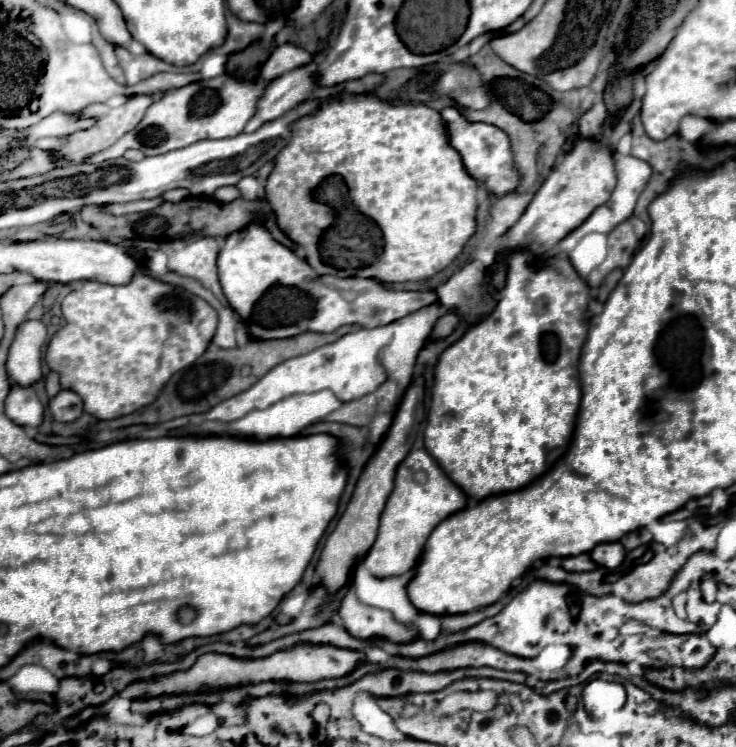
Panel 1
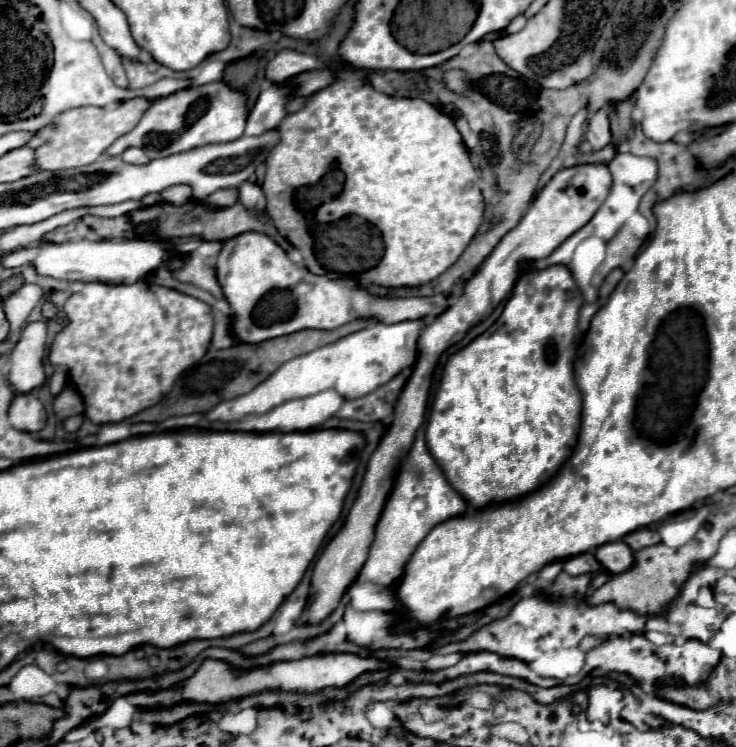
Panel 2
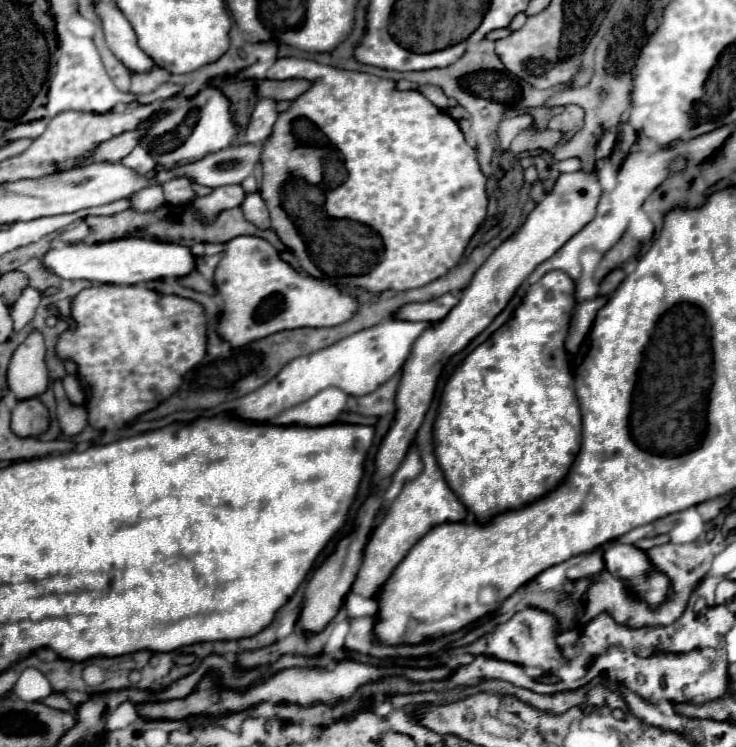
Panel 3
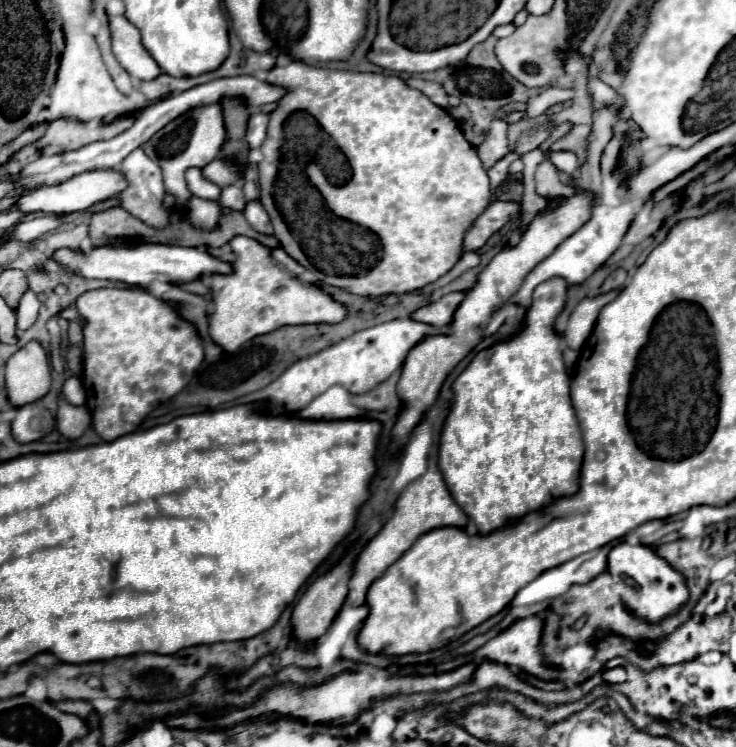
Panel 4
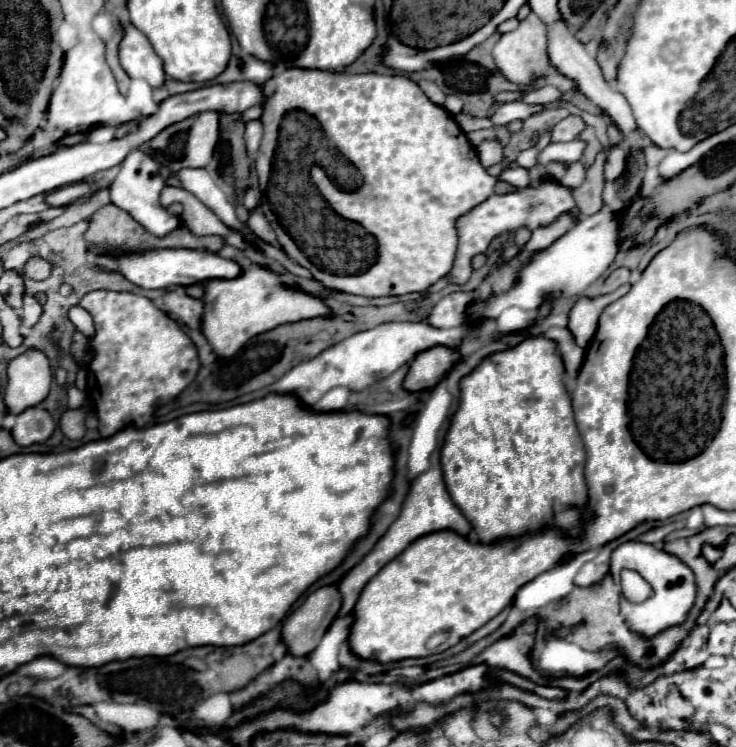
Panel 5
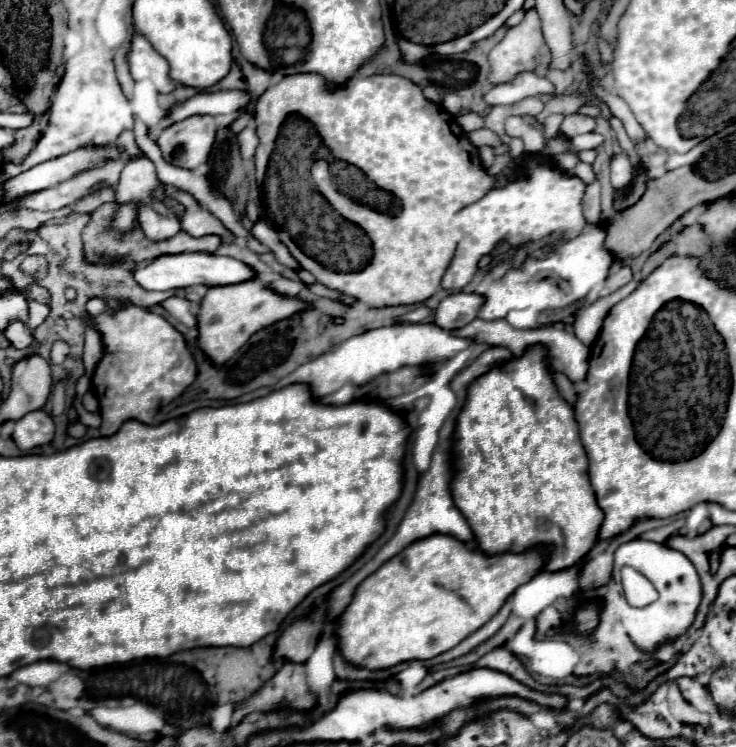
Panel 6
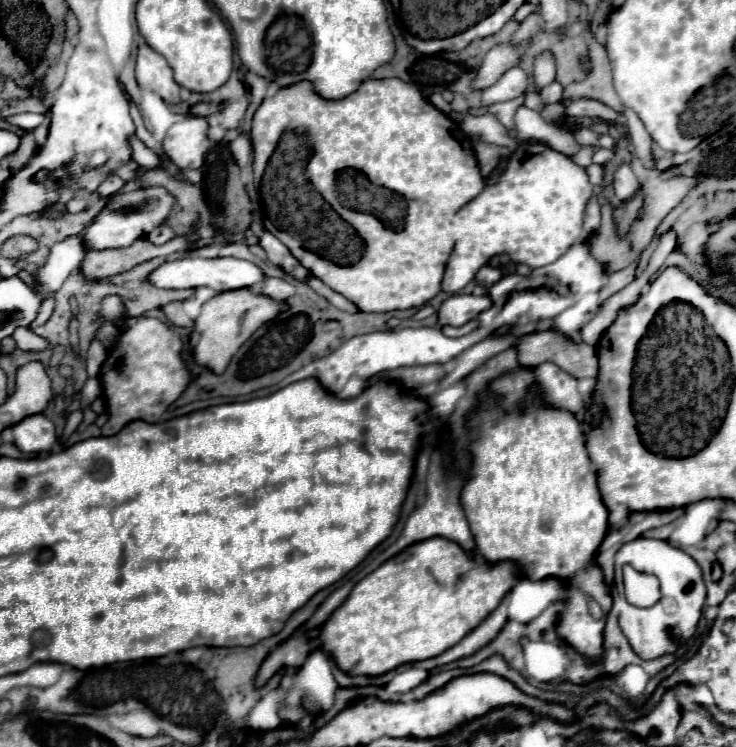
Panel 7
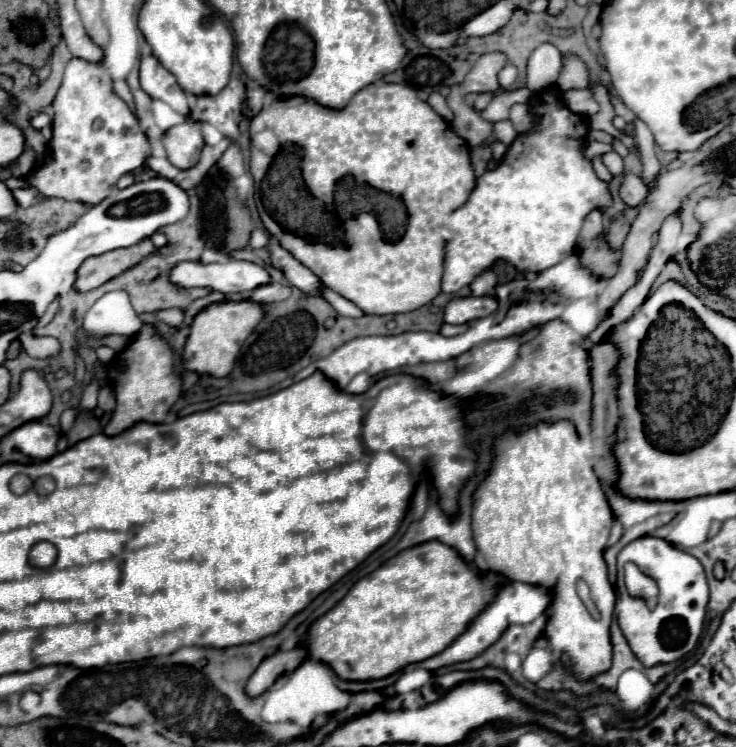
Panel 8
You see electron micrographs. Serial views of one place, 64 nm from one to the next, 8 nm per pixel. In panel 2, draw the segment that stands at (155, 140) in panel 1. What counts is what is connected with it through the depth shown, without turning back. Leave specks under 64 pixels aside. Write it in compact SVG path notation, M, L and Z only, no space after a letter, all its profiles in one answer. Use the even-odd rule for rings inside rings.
M212 82L200 88L186 88L152 102L150 110L142 116L138 126L118 138L108 150L106 156L118 156L126 148L142 148L148 158L166 158L178 152L188 152L206 144L222 144L238 140L244 134L246 126L246 96L234 92L224 82Z

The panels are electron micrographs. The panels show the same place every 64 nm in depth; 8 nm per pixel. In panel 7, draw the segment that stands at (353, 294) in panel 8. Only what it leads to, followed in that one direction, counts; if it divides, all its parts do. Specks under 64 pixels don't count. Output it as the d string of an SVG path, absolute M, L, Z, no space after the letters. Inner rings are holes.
M368 78L360 84L360 88L354 94L342 100L320 98L312 90L310 82L300 82L296 86L278 90L278 94L272 98L266 98L254 114L252 120L254 180L262 178L268 158L272 156L284 132L308 136L312 155L306 172L310 182L333 210L348 224L354 226L354 230L364 242L360 259L350 266L341 266L329 256L318 256L312 254L310 250L290 250L294 258L300 260L300 264L306 266L312 272L312 276L320 278L326 286L330 286L332 290L354 302L362 312L392 312L392 310L420 308L428 300L432 300L440 292L444 268L454 246L454 238L450 234L446 236L448 230L444 228L444 224L452 218L452 214L456 214L466 202L470 202L484 188L484 176L478 170L470 138L462 136L460 126L454 124L450 116L436 110L426 98L422 98L416 86L408 86L408 82L400 82L398 78L386 78L386 80ZM344 168L360 170L368 176L370 182L380 184L404 196L408 204L408 216L402 234L396 234L390 228L386 228L376 216L344 208L338 202L335 184L338 172Z

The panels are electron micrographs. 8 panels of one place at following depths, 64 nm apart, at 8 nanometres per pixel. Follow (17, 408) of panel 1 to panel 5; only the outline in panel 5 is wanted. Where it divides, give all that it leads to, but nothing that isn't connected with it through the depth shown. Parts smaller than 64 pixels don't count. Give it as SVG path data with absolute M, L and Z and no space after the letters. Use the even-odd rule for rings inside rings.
M34 406L16 416L16 426L12 428L12 438L16 440L18 446L26 448L32 444L46 442L52 436L54 428L56 428L56 424L54 424L52 416L44 408Z

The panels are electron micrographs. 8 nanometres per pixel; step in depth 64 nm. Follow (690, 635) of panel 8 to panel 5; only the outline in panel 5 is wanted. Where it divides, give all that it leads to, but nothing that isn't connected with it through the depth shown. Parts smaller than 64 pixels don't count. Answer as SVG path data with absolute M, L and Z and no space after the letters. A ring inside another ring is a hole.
M624 542L612 552L612 564L610 564L610 574L612 578L620 578L620 570L630 568L636 570L650 586L654 588L654 596L648 598L642 604L632 604L628 600L620 600L620 614L626 622L626 626L638 634L644 640L654 638L656 634L678 626L686 622L688 612L692 610L696 602L696 582L694 582L694 572L684 564L678 556L668 554L666 550L654 546L654 544L644 544L644 542Z

